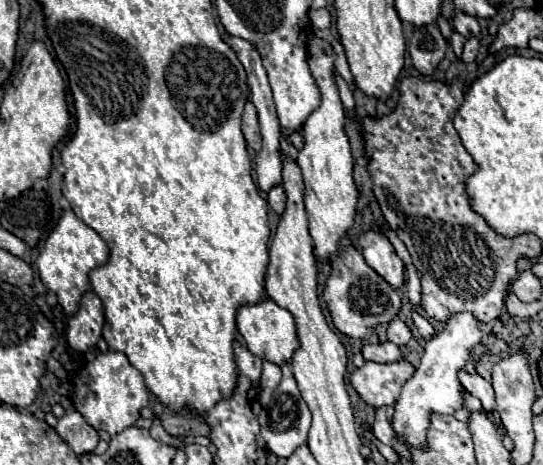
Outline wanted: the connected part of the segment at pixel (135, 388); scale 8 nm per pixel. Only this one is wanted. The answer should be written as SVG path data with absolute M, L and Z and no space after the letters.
M117 351L99 353L95 361L87 363L75 379L75 393L73 393L75 409L95 429L103 429L111 435L123 431L129 425L135 425L141 409L147 407L147 401L149 401L149 391L145 387L143 375L127 361L123 353Z

